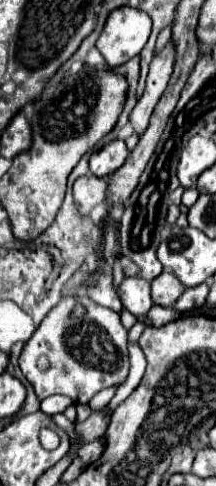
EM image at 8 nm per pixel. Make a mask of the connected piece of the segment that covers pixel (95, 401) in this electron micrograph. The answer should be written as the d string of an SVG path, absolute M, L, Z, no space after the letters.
M110 386L110 388L106 388L106 390L98 392L98 394L88 402L88 404L90 404L90 408L92 408L92 410L104 408L104 406L110 402L110 398L116 394L116 390L118 390L118 386Z

